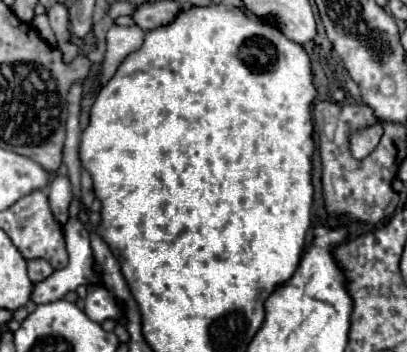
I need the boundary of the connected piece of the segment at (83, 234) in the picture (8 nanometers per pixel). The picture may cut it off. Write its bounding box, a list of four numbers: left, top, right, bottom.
[32,218,100,304]

